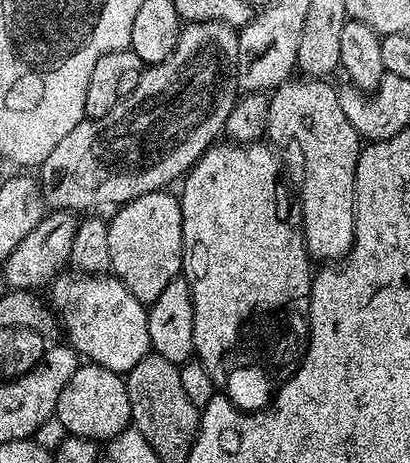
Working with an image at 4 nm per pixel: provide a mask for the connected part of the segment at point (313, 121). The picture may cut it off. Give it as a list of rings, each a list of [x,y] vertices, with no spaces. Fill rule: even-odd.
[[[292,77],[269,95],[273,135],[275,131],[279,139],[295,139],[303,154],[301,228],[307,253],[315,261],[342,260],[355,244],[355,174],[361,136],[349,125],[338,90],[327,83],[326,78]]]

